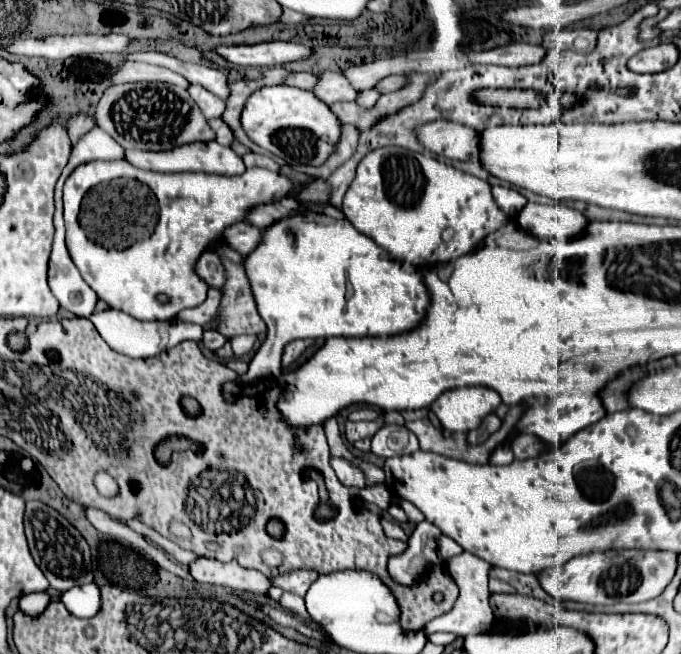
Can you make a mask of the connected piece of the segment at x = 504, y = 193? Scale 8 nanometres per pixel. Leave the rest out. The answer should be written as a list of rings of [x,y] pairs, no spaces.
[[[493,187],[493,199],[497,201],[497,207],[509,215],[509,213],[519,213],[525,205],[527,205],[527,199],[517,193],[515,189],[509,189],[509,187]]]

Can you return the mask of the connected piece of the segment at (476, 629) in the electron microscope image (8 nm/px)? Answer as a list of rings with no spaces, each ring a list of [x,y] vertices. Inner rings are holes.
[[[461,553],[455,555],[451,559],[445,561],[449,575],[453,577],[453,581],[459,587],[459,599],[455,603],[455,607],[445,613],[439,615],[435,621],[429,621],[425,625],[425,633],[435,633],[435,631],[453,631],[455,635],[471,635],[471,633],[485,633],[489,629],[489,625],[493,623],[493,613],[489,609],[489,589],[487,589],[487,581],[489,581],[489,563],[481,561],[479,557],[473,557],[471,553]]]

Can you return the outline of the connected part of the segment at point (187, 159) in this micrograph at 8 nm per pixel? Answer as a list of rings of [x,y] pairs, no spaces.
[[[207,141],[207,143],[193,143],[193,145],[181,145],[177,149],[169,149],[169,151],[139,151],[139,149],[129,149],[125,151],[125,159],[139,167],[139,169],[147,169],[147,171],[161,171],[161,173],[183,173],[183,171],[193,171],[193,173],[217,173],[217,175],[241,175],[245,173],[245,165],[241,161],[239,155],[235,155],[229,147],[223,147],[215,141]]]

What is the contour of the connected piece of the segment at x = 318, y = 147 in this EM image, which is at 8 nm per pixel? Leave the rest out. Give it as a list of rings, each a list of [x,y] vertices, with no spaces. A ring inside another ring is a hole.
[[[289,85],[261,87],[251,93],[241,111],[241,127],[247,137],[289,165],[321,165],[339,141],[341,123],[331,109],[307,89]]]

